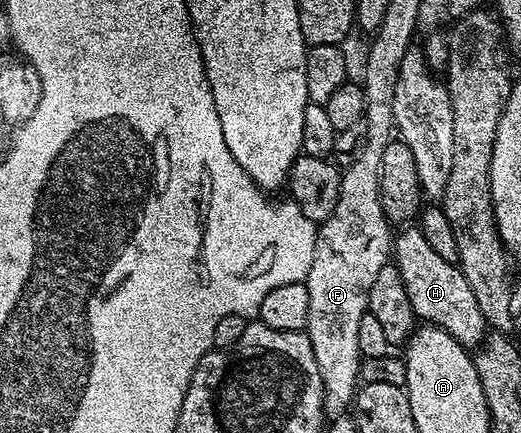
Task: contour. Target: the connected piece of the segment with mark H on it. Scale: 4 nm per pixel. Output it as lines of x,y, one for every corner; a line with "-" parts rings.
413,226
402,227
398,236
396,233
391,244
391,256
403,278
403,286
407,286
407,298
411,298
413,312
420,321
447,330
465,348
480,347
489,327
467,278
457,264
446,262
435,253
420,229
409,227

